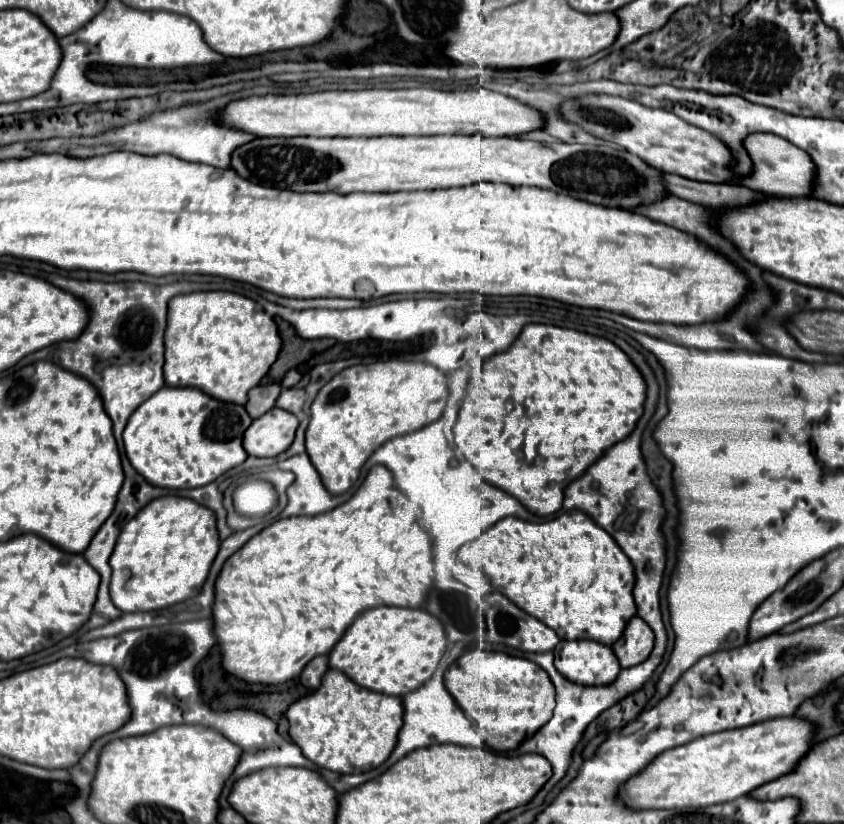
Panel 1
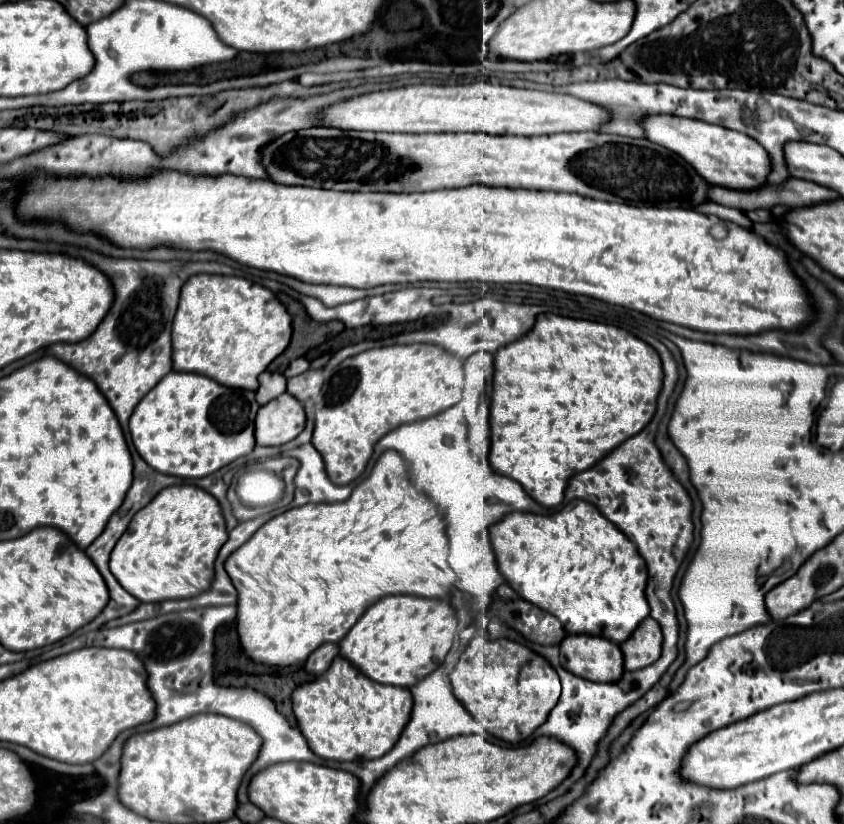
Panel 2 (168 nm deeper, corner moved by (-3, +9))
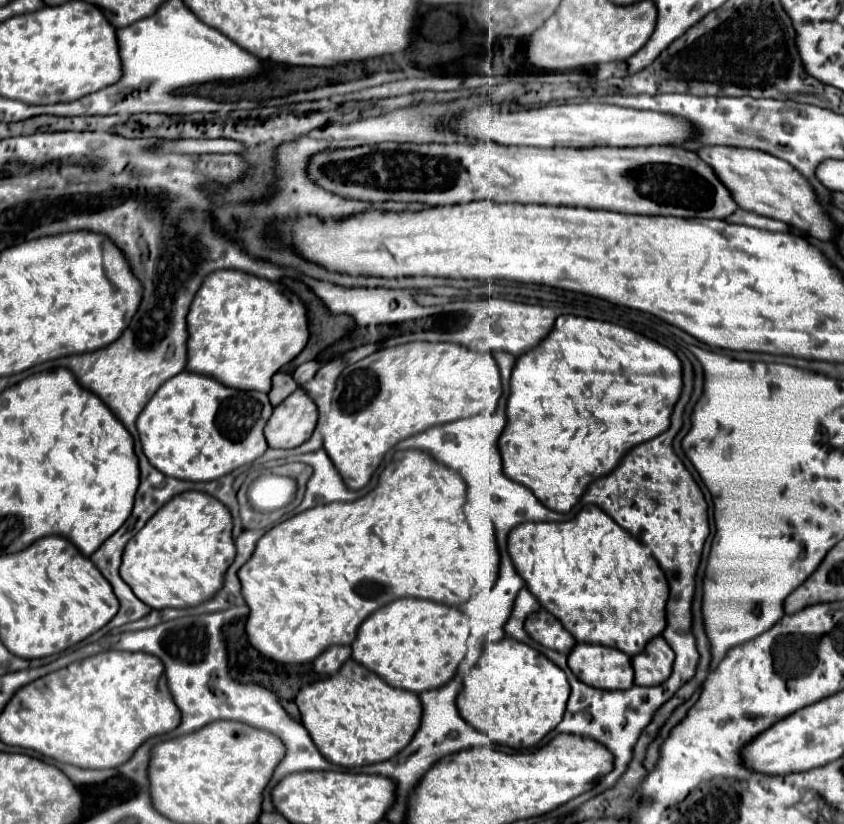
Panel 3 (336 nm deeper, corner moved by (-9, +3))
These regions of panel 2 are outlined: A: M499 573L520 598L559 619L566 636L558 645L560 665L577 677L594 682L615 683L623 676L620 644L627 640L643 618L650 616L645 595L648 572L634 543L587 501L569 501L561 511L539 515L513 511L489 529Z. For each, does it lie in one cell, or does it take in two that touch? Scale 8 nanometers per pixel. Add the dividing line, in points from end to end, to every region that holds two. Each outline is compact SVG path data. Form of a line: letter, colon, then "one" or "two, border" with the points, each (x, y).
A: two, border (566, 634), (586, 633), (602, 635), (619, 644)

